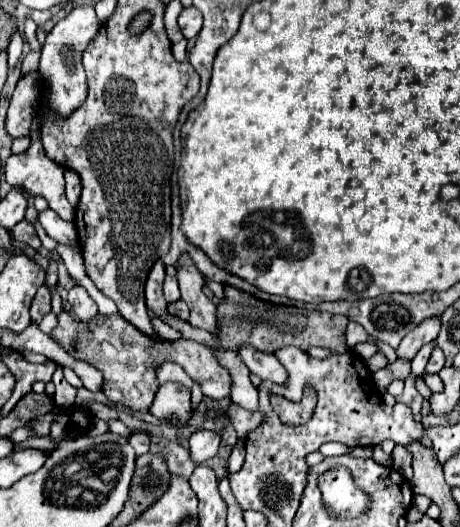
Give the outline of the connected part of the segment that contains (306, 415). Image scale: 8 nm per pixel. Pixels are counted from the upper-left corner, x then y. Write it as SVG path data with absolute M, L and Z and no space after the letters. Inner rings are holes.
M306 387L304 395L300 401L290 401L284 395L270 395L270 405L274 409L274 413L282 419L282 423L288 425L302 425L308 423L308 419L312 417L312 411L316 407L316 389L314 387Z

